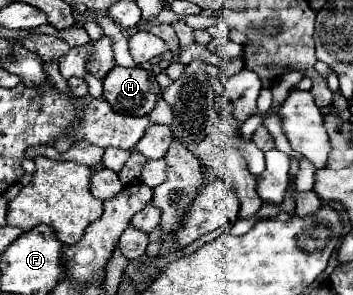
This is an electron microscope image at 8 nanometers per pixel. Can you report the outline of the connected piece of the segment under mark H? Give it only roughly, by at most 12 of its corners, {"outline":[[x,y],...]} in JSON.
{"outline":[[116,65],[104,99],[118,113],[148,115],[162,87],[148,69]]}

